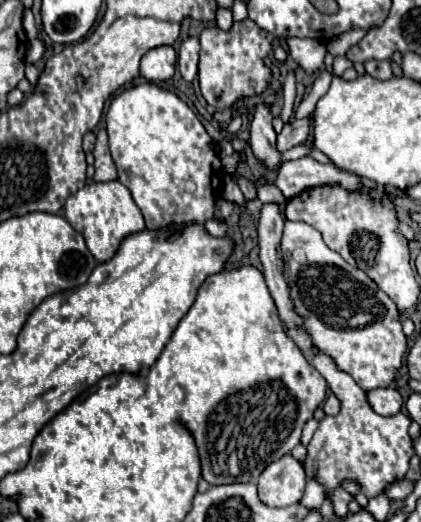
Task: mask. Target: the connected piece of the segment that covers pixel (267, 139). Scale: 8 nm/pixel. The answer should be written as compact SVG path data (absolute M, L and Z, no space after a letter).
M262 102L254 106L254 114L250 120L250 146L268 168L280 166L280 152L276 150L276 132L272 128L272 114L270 104Z

